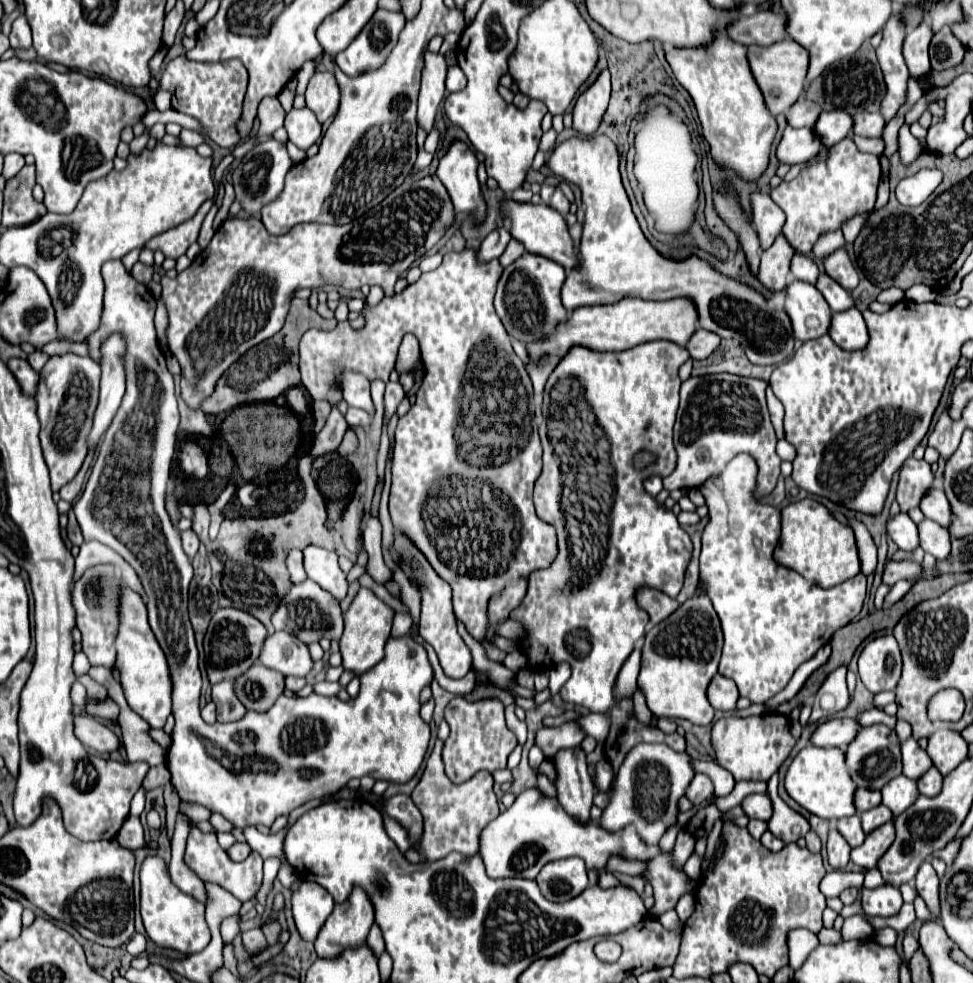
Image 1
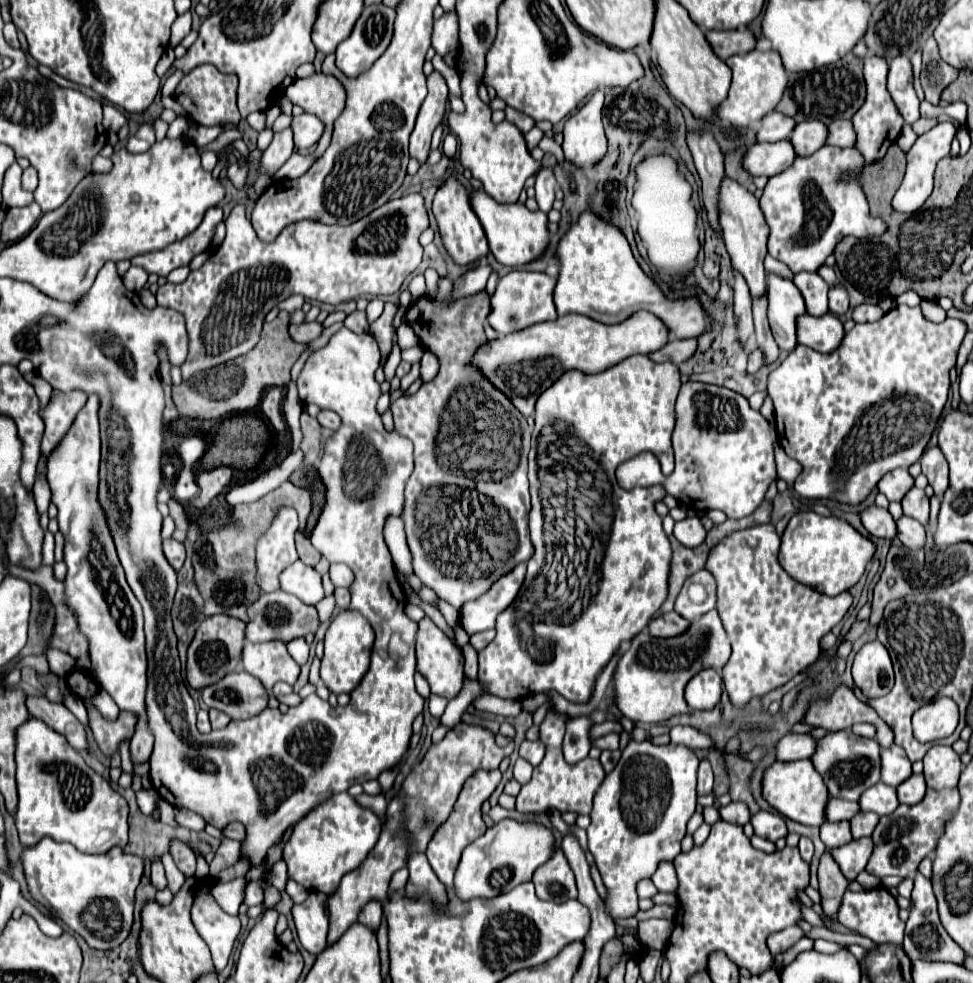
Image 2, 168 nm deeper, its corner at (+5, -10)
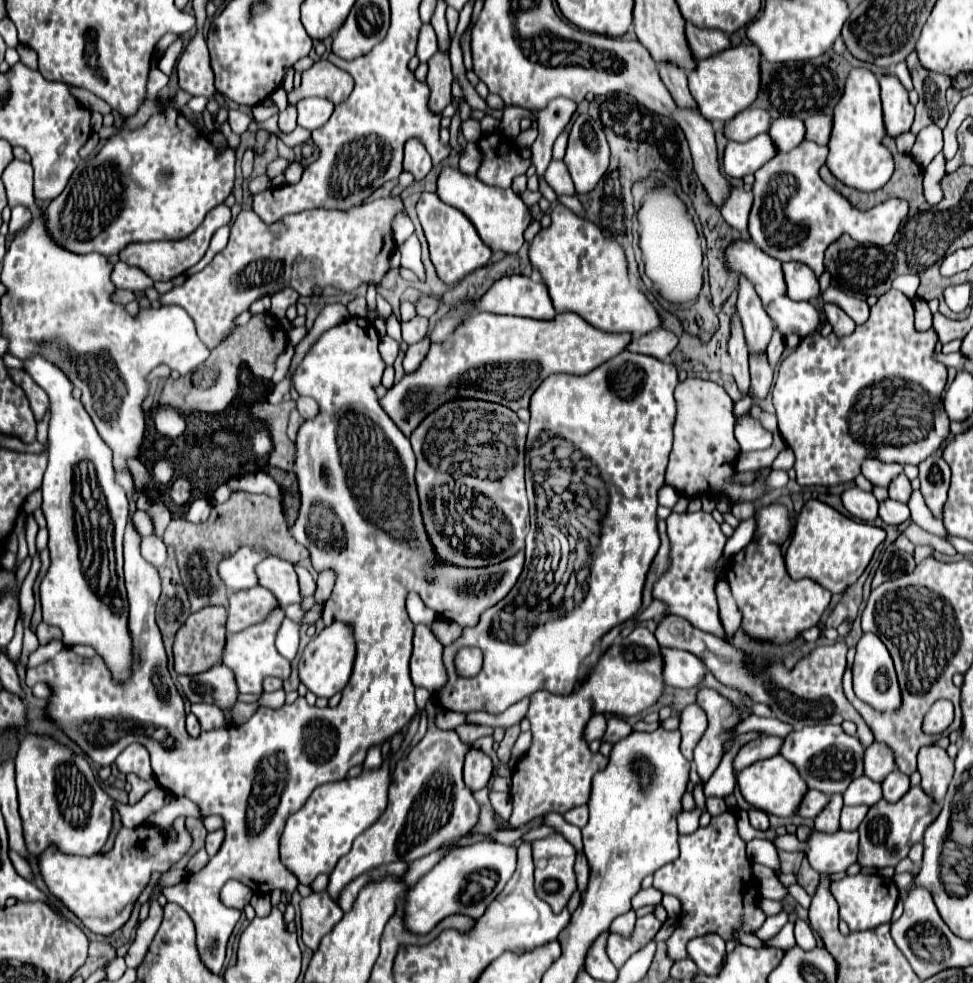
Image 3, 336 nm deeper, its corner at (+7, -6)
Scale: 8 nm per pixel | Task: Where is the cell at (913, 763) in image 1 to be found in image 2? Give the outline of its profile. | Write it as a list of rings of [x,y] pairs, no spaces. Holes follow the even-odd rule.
[[[891,745],[881,751],[881,781],[885,785],[897,787],[911,773],[913,773],[911,763],[909,763],[905,751],[901,751],[901,747]]]

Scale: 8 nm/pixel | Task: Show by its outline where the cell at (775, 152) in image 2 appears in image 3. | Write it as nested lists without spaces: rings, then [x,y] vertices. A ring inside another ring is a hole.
[[[767,133],[757,135],[747,143],[729,141],[725,155],[723,155],[723,171],[729,177],[745,177],[755,173],[763,163],[771,161],[777,155],[777,149],[771,143]]]

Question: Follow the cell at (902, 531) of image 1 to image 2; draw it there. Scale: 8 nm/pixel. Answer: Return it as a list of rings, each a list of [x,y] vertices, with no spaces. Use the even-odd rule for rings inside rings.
[[[871,505],[861,513],[861,523],[873,537],[895,539],[895,535],[897,535],[893,517],[889,515],[887,509],[881,509],[877,505]]]

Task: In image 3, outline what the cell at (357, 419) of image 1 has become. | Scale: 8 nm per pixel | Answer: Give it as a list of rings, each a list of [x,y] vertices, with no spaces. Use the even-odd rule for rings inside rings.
[[[299,397],[299,401],[297,401],[297,411],[299,411],[305,419],[313,419],[315,415],[319,415],[319,405],[317,405],[311,397]]]

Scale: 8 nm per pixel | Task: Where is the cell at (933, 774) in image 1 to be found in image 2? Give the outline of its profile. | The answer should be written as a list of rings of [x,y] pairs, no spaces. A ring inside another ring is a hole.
[[[911,775],[909,779],[905,779],[899,787],[897,787],[897,799],[899,803],[905,803],[905,805],[915,805],[923,799],[925,795],[925,779],[923,775]]]

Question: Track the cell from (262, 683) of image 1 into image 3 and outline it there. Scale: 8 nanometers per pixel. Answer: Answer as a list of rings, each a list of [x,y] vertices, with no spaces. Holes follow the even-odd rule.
[[[217,665],[201,675],[181,675],[181,689],[191,703],[209,703],[229,711],[239,697],[235,675],[229,667]]]

